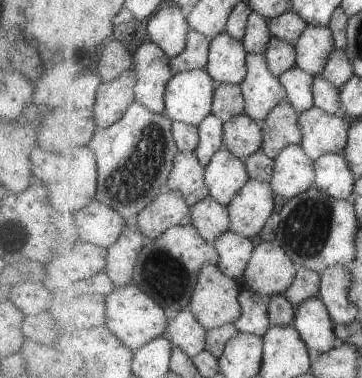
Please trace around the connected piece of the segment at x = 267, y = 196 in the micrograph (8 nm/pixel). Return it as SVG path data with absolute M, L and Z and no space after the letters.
M251 179L227 205L231 217L230 232L256 239L274 213L274 191L271 184Z

